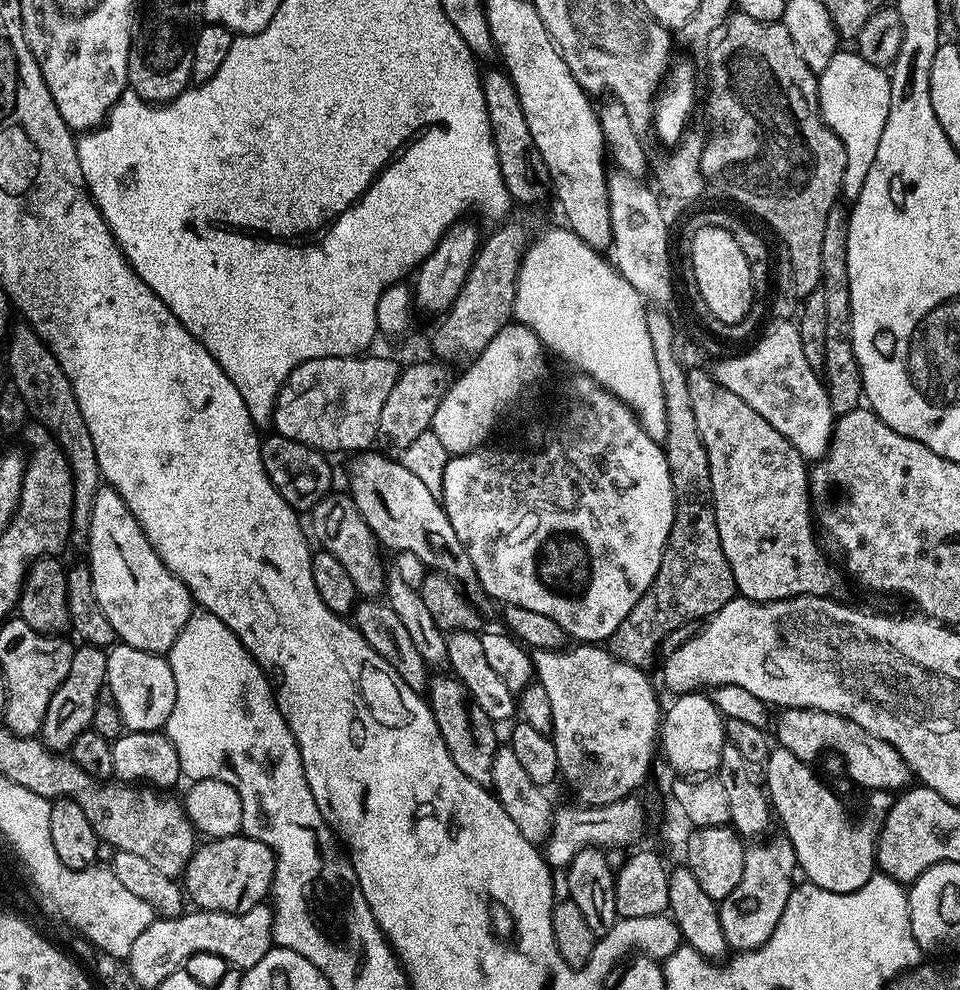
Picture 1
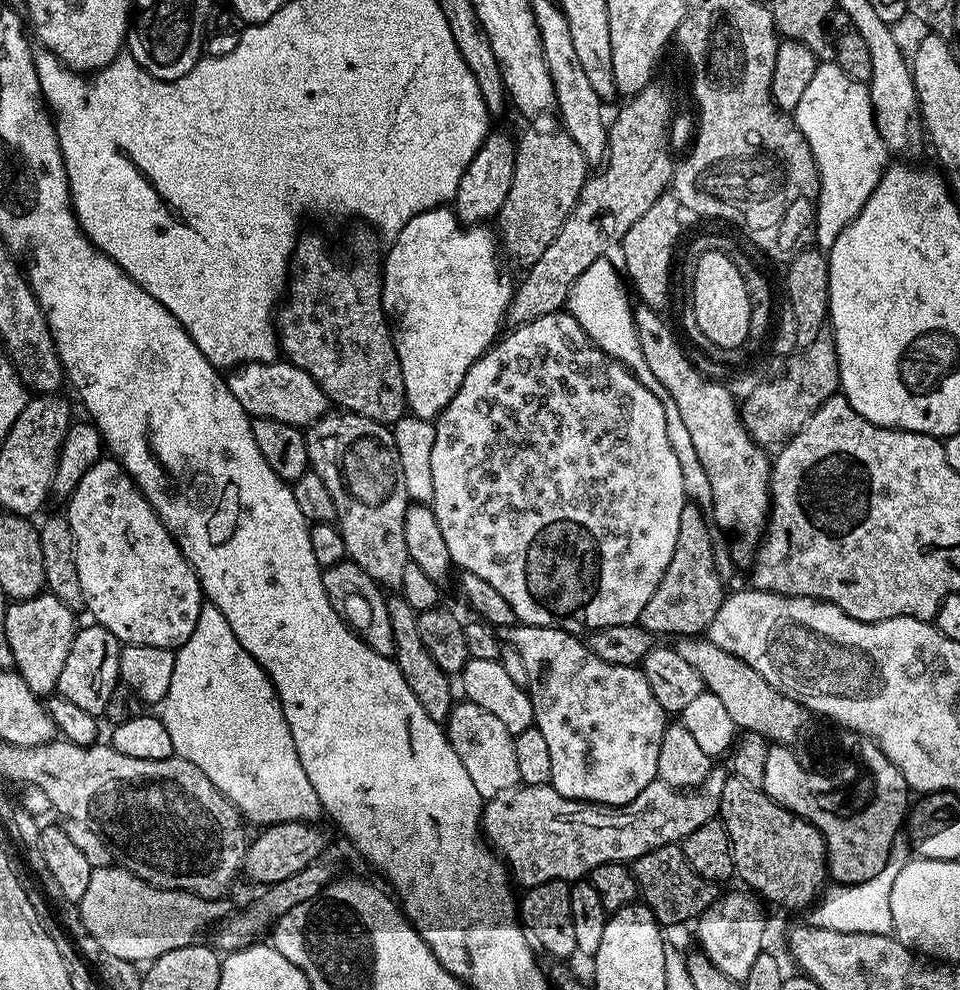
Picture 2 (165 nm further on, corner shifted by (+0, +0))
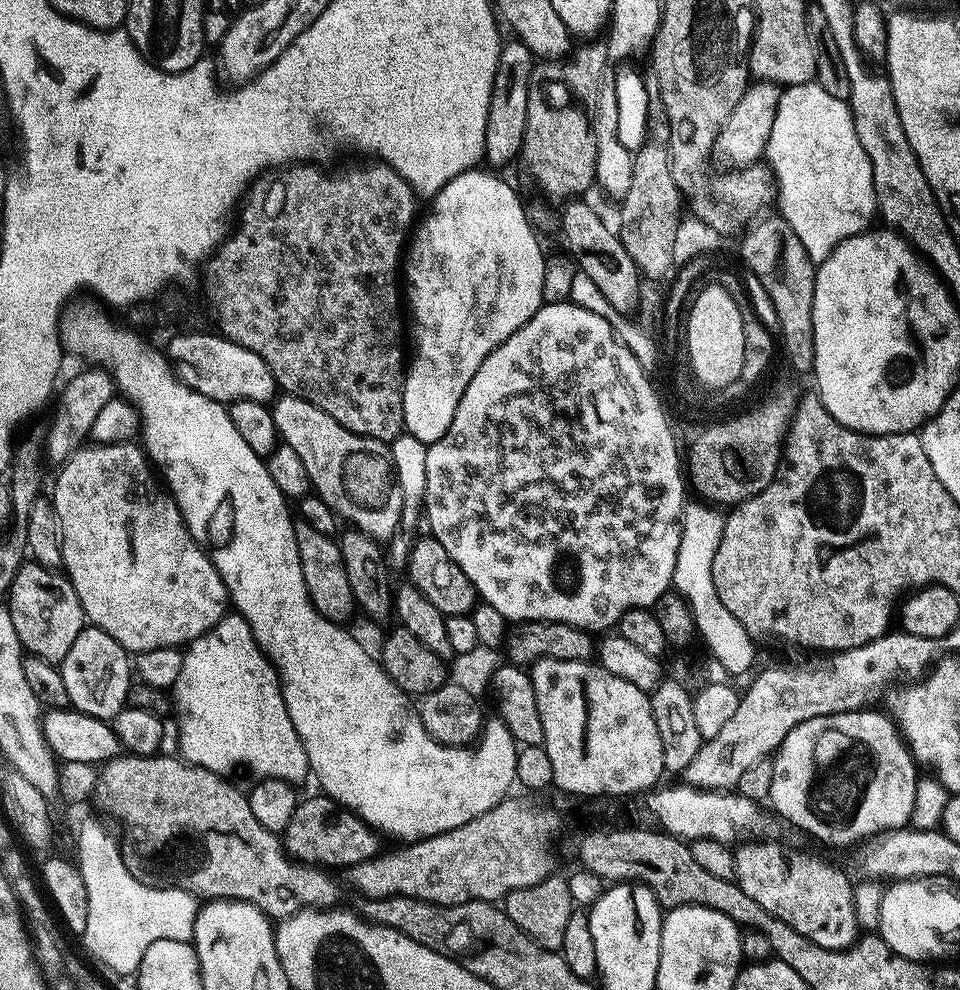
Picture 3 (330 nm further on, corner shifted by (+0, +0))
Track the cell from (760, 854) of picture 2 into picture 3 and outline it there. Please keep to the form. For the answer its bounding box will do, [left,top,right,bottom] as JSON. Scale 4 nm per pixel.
[735,838,861,950]

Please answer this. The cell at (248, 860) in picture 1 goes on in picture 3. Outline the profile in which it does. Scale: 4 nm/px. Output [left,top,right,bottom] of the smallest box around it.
[282,794,382,870]

